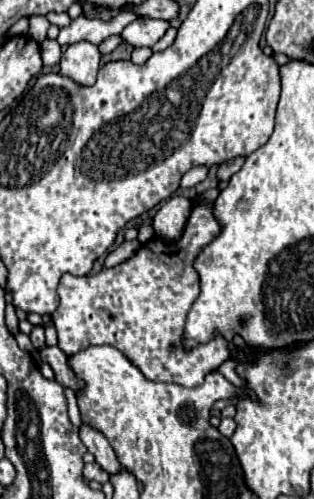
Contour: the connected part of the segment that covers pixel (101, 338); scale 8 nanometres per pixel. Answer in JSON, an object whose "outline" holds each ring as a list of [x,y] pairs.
{"outline":[[[198,193],[180,239],[164,243],[174,253],[156,251],[152,243],[142,245],[130,259],[96,275],[64,275],[58,285],[60,305],[52,313],[58,331],[58,347],[74,355],[90,345],[112,345],[122,351],[150,381],[198,387],[204,377],[230,359],[230,345],[214,333],[212,341],[186,349],[184,321],[190,305],[200,293],[200,277],[194,261],[200,251],[220,235],[222,225],[214,217],[214,203],[202,203]]]}

